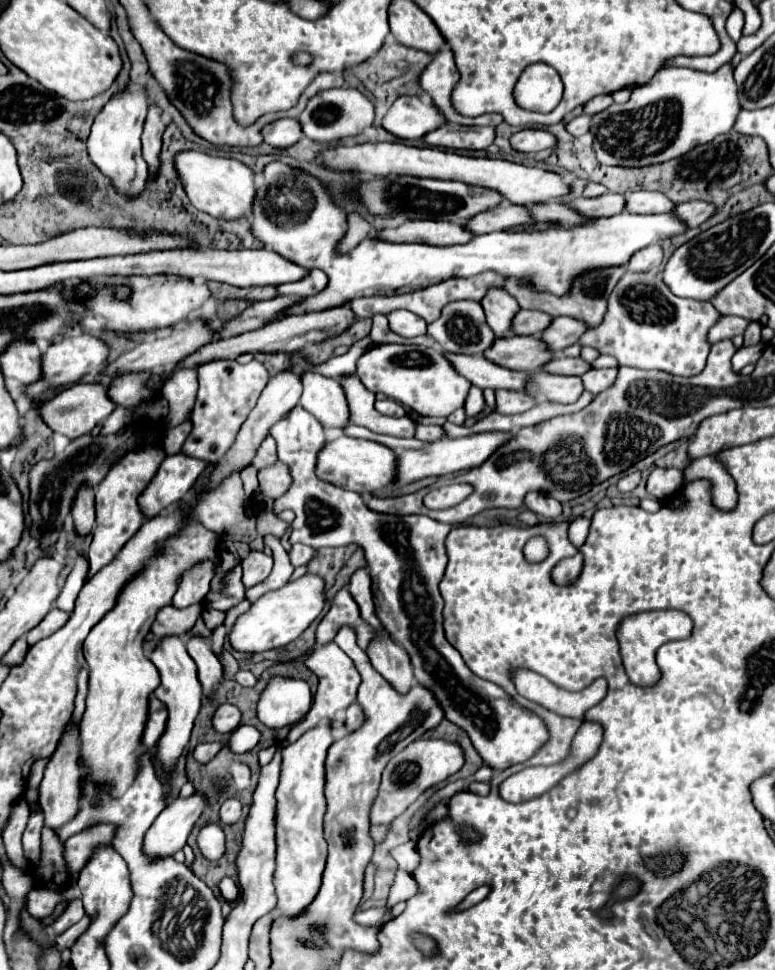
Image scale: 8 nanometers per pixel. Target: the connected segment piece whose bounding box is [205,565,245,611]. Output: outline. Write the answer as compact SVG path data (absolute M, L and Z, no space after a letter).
M235 565L233 569L223 573L223 589L209 591L205 597L205 603L213 609L227 611L243 599L245 599L245 587L241 583L241 565Z

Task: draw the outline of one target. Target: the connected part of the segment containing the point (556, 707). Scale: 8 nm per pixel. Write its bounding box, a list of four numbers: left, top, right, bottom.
[513,669,607,717]

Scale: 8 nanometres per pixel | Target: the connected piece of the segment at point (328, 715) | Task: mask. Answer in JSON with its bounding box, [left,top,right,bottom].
[281,641,359,747]

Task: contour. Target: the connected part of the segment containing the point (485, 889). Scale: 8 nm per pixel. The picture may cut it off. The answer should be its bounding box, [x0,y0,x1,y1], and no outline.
[459,885,491,909]

